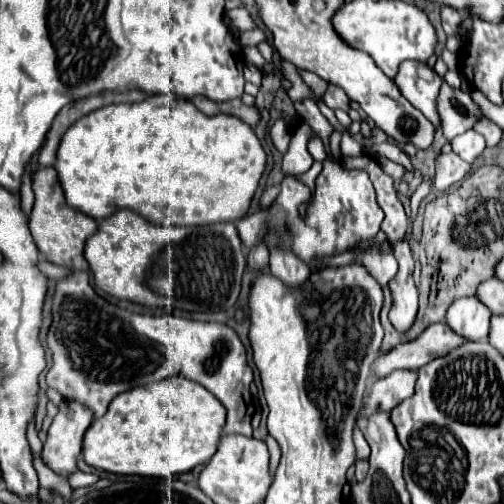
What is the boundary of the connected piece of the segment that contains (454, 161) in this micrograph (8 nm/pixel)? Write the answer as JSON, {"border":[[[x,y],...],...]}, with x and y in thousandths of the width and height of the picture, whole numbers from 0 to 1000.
{"border":[[[875,304],[867,312],[867,343],[863,343],[863,375],[867,379],[887,379],[899,367],[915,363],[919,351],[935,339],[935,327],[923,323],[911,308],[903,304]]]}

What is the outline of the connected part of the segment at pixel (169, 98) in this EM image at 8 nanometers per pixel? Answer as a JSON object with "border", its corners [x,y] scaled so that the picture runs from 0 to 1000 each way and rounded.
{"border":[[[304,188],[276,204],[232,204],[232,208],[224,204],[204,216],[188,216],[185,224],[173,224],[169,232],[153,236],[121,272],[121,284],[113,292],[113,315],[109,315],[105,331],[113,339],[113,355],[125,371],[129,399],[137,403],[137,411],[185,431],[188,438],[200,438],[200,435],[224,427],[232,415],[252,411],[252,415],[276,423],[288,438],[296,438],[304,446],[419,446],[419,442],[438,442],[438,438],[470,438],[490,423],[498,395],[506,387],[506,375],[514,367],[514,355],[526,339],[526,312],[530,308],[526,308],[514,276],[506,272],[502,256],[494,248],[486,248],[478,236],[446,228],[446,224],[415,232],[415,228],[399,224],[379,200],[363,200],[343,188]]]}

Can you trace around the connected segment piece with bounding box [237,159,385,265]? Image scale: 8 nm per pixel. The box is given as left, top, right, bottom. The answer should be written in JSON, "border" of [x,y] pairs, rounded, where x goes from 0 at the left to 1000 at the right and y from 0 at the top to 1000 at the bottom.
{"border":[[[649,315],[641,323],[641,339],[633,343],[633,351],[625,359],[625,375],[605,371],[601,363],[593,363],[581,351],[565,351],[562,363],[558,363],[558,383],[550,387],[542,407],[534,415],[510,419],[510,423],[478,435],[470,442],[470,454],[474,454],[478,478],[494,494],[514,478],[526,478],[530,486],[558,486],[562,494],[581,494],[581,502],[589,502],[597,514],[605,514],[605,522],[617,526],[625,518],[625,510],[681,502],[681,498],[692,498],[712,478],[744,470],[752,462],[752,454],[756,454],[760,431],[764,427],[760,427],[756,411],[748,407],[744,375],[740,375],[740,367],[732,359],[732,347],[724,339],[681,335],[673,323],[661,323],[661,319]]]}

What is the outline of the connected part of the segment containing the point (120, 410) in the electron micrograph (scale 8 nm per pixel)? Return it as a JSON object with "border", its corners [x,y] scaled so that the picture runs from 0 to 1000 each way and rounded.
{"border":[[[335,748],[288,768],[256,772],[232,784],[212,819],[181,835],[165,863],[165,915],[188,931],[204,931],[228,942],[280,942],[312,950],[343,952],[343,942],[371,938],[391,923],[403,923],[423,907],[431,875],[446,843],[446,808],[407,768],[363,748]]]}

